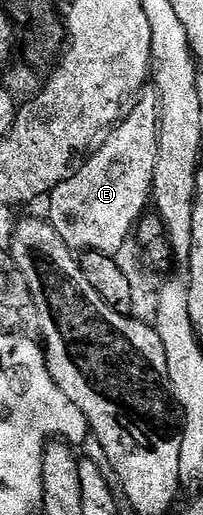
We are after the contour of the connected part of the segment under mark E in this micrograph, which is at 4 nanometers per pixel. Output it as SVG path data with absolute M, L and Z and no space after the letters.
M145 92L134 107L134 111L130 111L130 115L126 115L120 124L115 126L103 138L102 144L99 147L93 148L91 152L83 158L82 164L73 172L72 176L60 184L57 189L53 189L50 196L47 198L48 213L46 212L46 220L52 224L54 231L58 231L58 235L62 235L62 239L68 245L69 249L73 251L90 251L98 250L102 254L108 256L117 256L119 250L123 247L127 237L136 228L136 222L145 216L144 208L149 208L150 198L152 195L152 184L154 183L154 167L158 164L158 139L160 138L160 104L156 101L155 92Z

